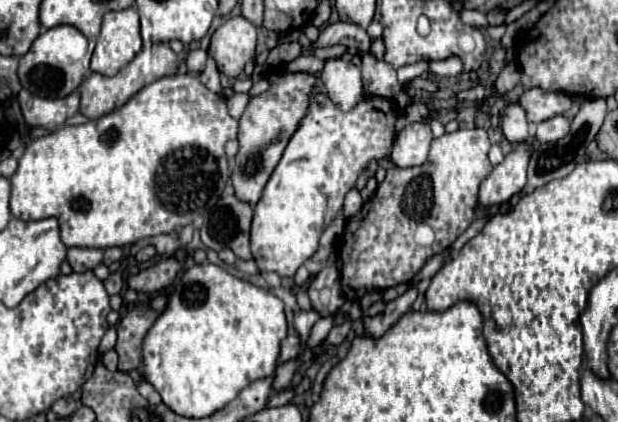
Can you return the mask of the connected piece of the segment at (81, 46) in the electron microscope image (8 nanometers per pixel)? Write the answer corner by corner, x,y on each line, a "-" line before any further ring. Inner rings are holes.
58,25
42,35
32,43
30,51
20,57
18,77
24,89
32,91
34,95
42,95
48,99
66,97
72,91
78,89
78,85
84,81
84,77
90,74
91,53
88,53
88,39
70,25

